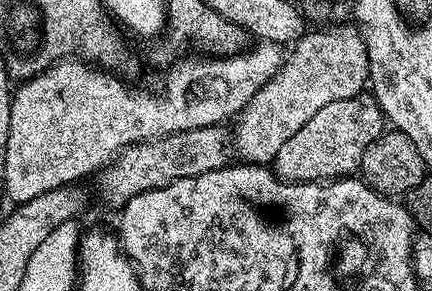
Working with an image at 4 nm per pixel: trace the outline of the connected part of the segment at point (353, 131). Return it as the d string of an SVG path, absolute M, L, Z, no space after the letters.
M370 93L333 100L333 104L321 108L305 128L285 140L281 152L277 152L273 169L285 182L325 182L346 178L362 167L365 152L384 133L383 109Z

